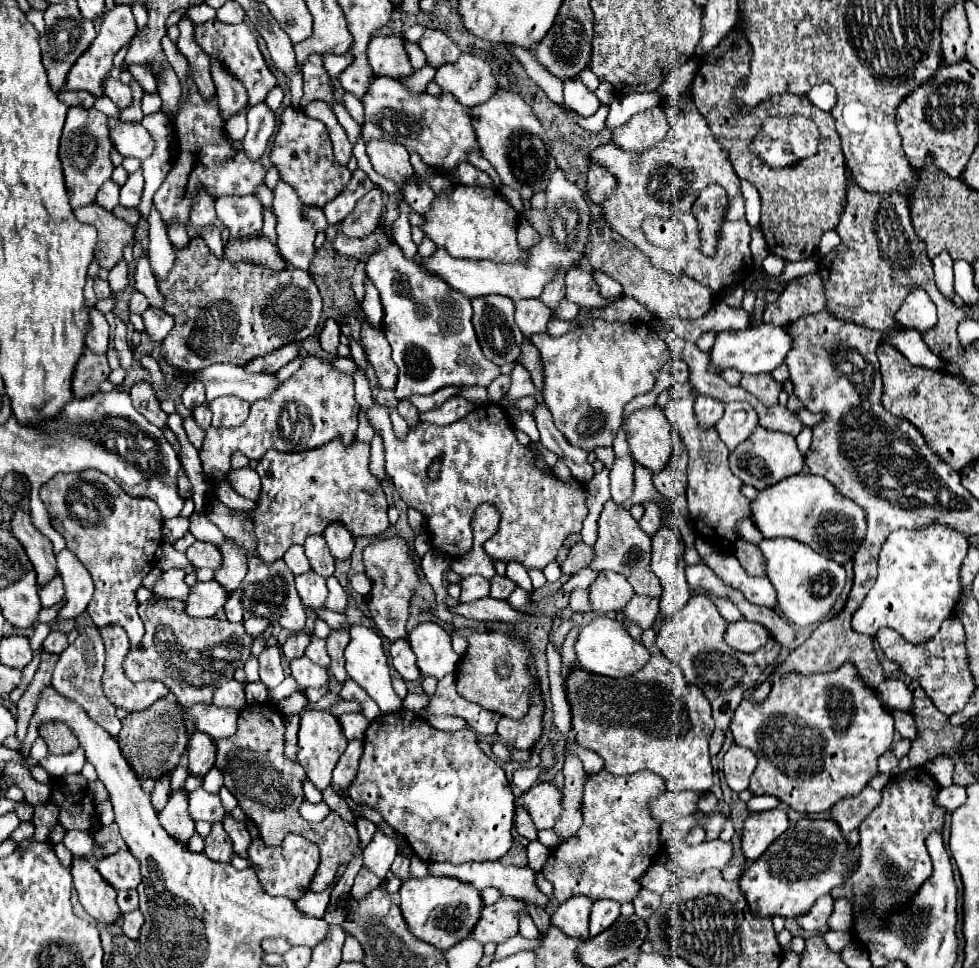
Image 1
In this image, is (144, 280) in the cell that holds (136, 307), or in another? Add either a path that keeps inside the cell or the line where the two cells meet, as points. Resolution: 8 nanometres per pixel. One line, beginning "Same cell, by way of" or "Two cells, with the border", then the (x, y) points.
Two cells, with the border (136, 291), (141, 292), (141, 294), (144, 294), (147, 297), (150, 307)

